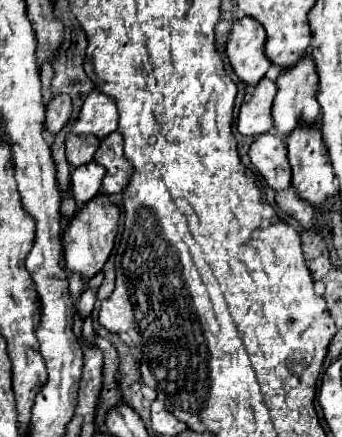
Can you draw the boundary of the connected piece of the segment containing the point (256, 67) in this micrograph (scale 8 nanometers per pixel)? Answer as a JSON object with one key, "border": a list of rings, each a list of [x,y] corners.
{"border":[[[242,17],[234,23],[228,37],[226,53],[232,71],[246,85],[256,85],[272,65],[264,53],[264,43],[266,31],[252,17]]]}

